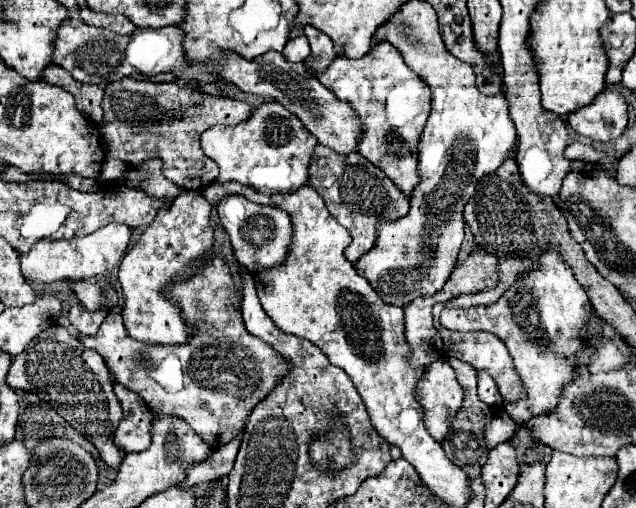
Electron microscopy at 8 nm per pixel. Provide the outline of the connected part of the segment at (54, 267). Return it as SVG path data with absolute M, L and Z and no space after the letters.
M107 224L93 234L71 240L39 240L27 254L21 254L21 274L29 284L57 282L57 280L89 280L95 276L109 274L119 266L121 256L127 250L131 238L131 228L125 224Z

